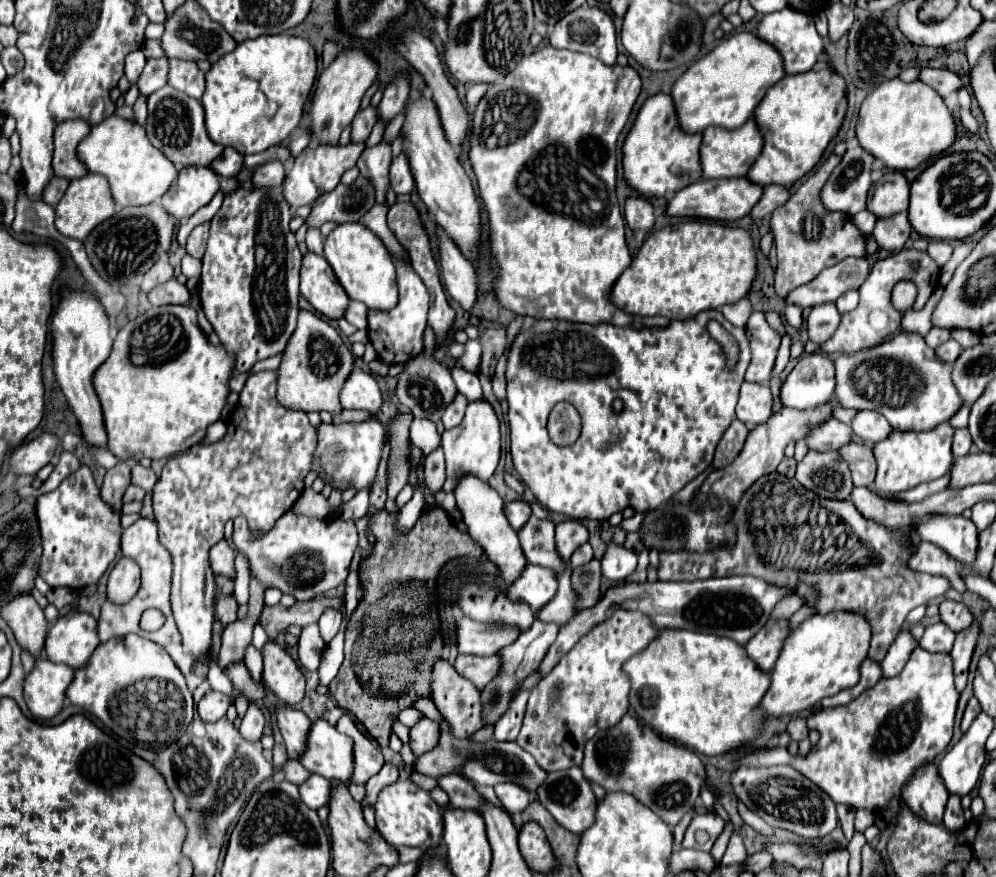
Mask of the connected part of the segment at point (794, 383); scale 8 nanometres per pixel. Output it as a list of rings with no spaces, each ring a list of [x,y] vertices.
[[[808,354],[798,360],[780,388],[780,400],[786,408],[816,408],[834,394],[834,362],[826,354]]]

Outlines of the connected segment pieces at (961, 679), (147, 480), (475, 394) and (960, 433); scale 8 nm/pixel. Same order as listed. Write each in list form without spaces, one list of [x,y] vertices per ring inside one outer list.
[[[978,622],[970,624],[964,632],[958,632],[954,648],[952,648],[952,658],[954,658],[954,672],[956,672],[956,688],[962,692],[968,680],[968,668],[972,662],[972,654],[976,648],[980,636],[980,626]]]
[[[134,464],[132,466],[132,484],[136,486],[142,486],[146,492],[150,492],[156,484],[156,474],[152,468],[144,468],[142,464]]]
[[[454,366],[452,368],[452,377],[458,392],[462,392],[468,398],[469,402],[482,398],[482,388],[480,388],[478,376],[474,372],[464,370],[460,366]]]
[[[964,428],[964,430],[956,430],[954,434],[954,442],[952,442],[952,454],[954,458],[960,458],[960,456],[966,456],[972,448],[972,438],[970,438],[970,432]]]

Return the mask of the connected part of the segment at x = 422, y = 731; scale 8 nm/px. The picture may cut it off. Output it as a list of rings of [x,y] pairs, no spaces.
[[[422,718],[414,728],[410,728],[410,746],[416,756],[436,748],[438,740],[440,740],[440,728],[436,722],[428,718]]]

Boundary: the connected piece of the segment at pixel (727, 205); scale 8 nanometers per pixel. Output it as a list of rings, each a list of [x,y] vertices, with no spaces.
[[[744,178],[732,180],[698,180],[688,188],[682,188],[674,194],[674,198],[666,206],[668,216],[688,216],[688,218],[712,218],[712,220],[740,220],[744,218],[756,200],[760,200],[762,188],[752,188]]]

